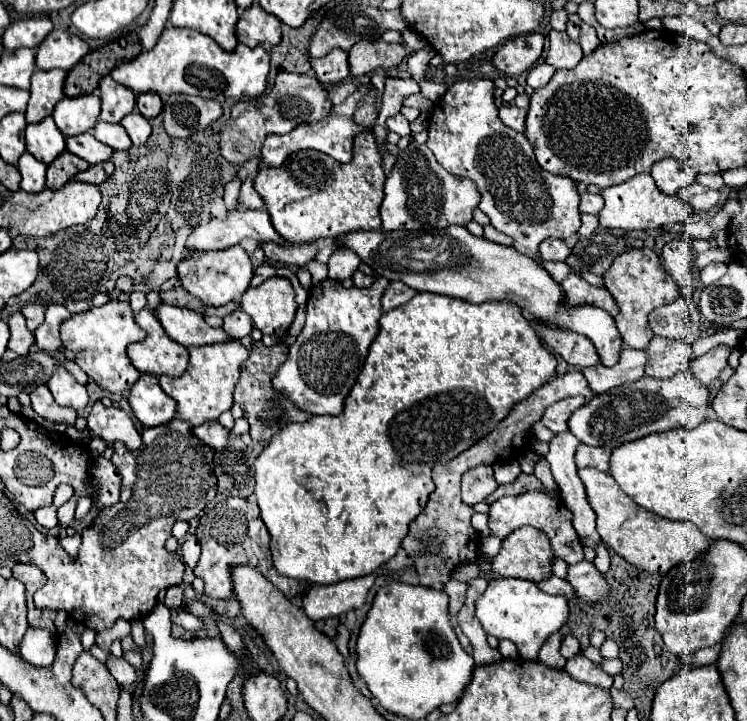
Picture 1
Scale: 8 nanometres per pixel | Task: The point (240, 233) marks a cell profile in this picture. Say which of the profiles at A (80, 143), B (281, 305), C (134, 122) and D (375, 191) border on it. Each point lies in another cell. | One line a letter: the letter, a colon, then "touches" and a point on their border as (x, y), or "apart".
A: apart
B: apart
C: apart
D: touches (273, 226)

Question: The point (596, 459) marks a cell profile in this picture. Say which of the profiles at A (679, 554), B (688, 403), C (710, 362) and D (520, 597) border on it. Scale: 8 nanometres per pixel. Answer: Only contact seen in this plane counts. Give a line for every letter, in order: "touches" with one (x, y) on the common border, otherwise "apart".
A: touches (594, 467)
B: touches (596, 446)
C: apart
D: apart

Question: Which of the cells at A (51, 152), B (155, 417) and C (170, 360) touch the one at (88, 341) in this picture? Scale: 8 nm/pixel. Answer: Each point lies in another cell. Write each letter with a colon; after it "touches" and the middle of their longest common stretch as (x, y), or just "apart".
A: apart
B: touches (134, 383)
C: touches (135, 342)

